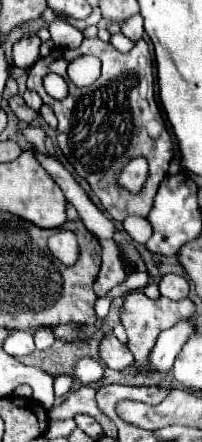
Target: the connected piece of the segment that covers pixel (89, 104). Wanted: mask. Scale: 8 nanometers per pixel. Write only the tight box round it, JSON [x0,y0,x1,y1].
[27,38,173,222]

